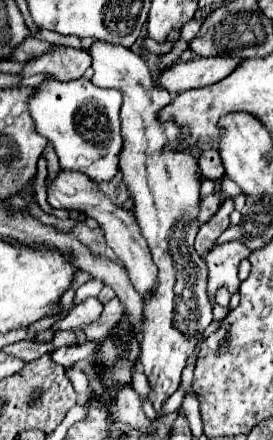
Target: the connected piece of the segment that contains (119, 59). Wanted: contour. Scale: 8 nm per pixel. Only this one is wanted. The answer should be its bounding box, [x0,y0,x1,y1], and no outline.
[90,40,212,418]

